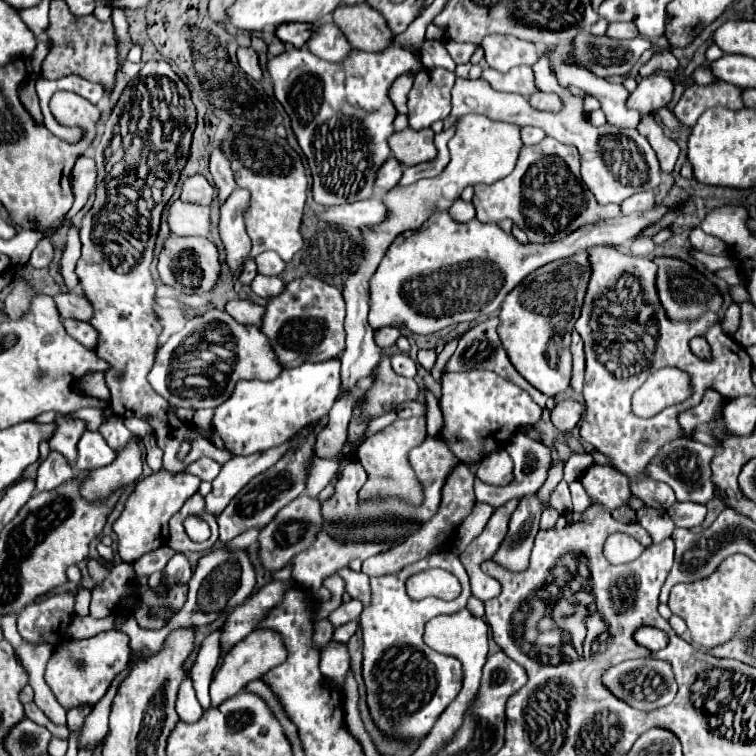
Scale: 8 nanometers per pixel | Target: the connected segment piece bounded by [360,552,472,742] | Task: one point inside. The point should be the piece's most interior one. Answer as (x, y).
(408, 686)

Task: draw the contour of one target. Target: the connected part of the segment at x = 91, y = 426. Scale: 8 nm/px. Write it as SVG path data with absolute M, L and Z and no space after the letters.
M88 406L88 408L80 408L80 410L76 410L76 412L70 412L68 416L70 416L70 418L76 418L76 420L84 420L86 430L96 432L96 430L100 428L100 422L104 422L104 418L110 418L110 416L114 416L114 414L112 414L112 408L110 408L110 406L104 408L104 410L100 410L100 408L96 408L96 406Z

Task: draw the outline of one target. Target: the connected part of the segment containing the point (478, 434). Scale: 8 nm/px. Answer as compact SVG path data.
M470 370L446 374L442 378L442 414L442 438L464 464L470 464L480 462L502 444L506 446L520 426L536 424L542 408L522 388L504 380L502 376L490 370Z

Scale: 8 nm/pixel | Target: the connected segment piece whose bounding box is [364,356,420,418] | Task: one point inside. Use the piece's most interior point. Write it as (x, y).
(389, 390)

